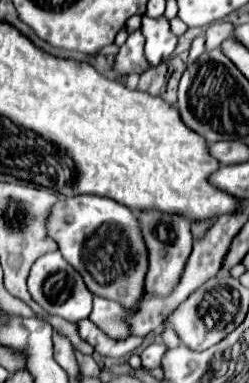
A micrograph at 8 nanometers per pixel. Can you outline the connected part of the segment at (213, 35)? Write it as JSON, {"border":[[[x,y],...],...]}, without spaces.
{"border":[[[215,22],[207,28],[207,42],[205,48],[207,50],[215,50],[221,48],[223,40],[227,40],[229,36],[233,36],[233,24],[231,22]]]}

